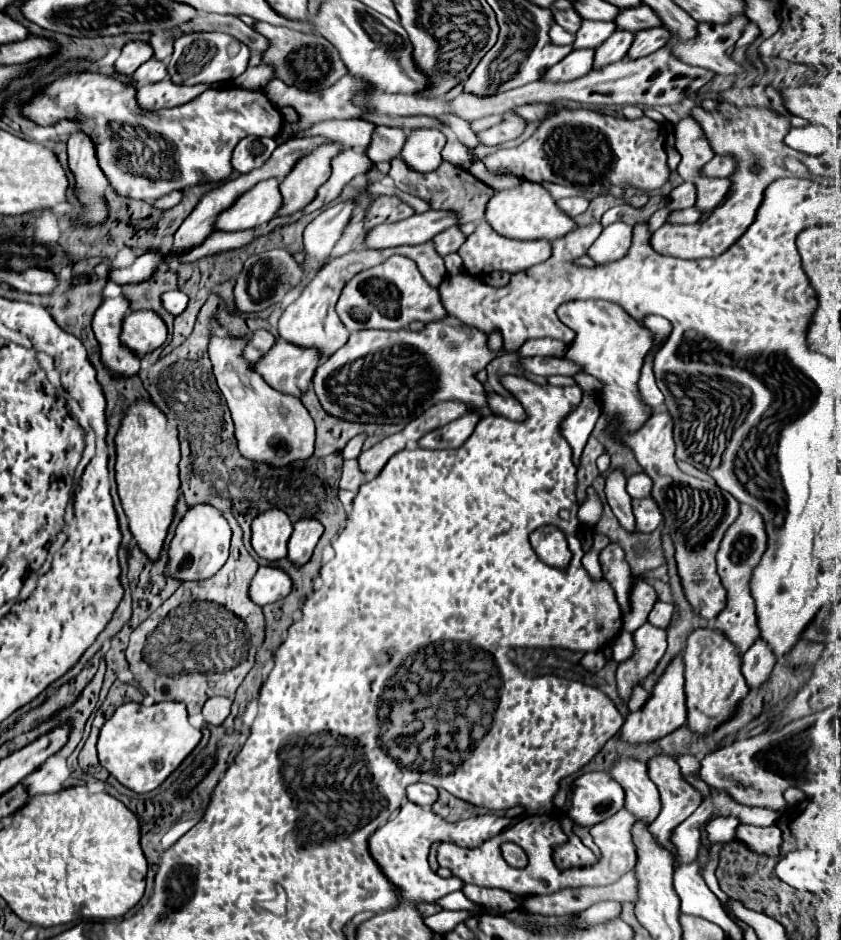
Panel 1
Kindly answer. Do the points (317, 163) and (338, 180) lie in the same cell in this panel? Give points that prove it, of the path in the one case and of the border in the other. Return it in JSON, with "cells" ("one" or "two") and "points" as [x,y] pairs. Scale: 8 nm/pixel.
{"cells":"two","points":[[301,212],[313,202],[319,187],[326,183],[326,180],[331,176],[331,159],[339,153],[340,148]]}

